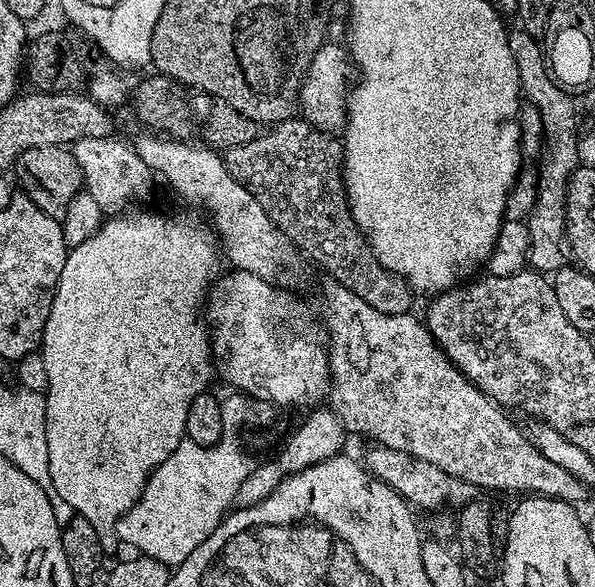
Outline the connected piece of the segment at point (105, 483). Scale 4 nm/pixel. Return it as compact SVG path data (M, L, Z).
M143 210L140 214L131 214L132 212L124 212L108 217L99 229L95 230L81 244L70 247L67 251L67 259L65 260L65 268L61 268L61 280L55 289L53 296L53 304L49 308L49 320L45 320L45 332L43 333L43 345L41 353L45 360L45 368L49 371L49 388L45 395L47 399L47 423L45 424L45 436L49 440L49 476L51 477L49 486L57 495L58 501L68 506L78 517L89 520L89 524L93 524L93 528L100 532L111 532L116 528L115 525L122 523L126 519L128 512L139 503L139 498L143 495L143 489L147 486L147 481L151 479L151 473L161 465L164 458L169 457L175 449L177 449L185 440L187 433L187 417L191 411L193 400L198 394L204 393L208 389L207 386L211 382L211 370L213 374L213 338L209 333L208 323L205 321L205 303L209 298L209 287L216 281L215 274L215 246L213 241L213 230L210 225L202 217L194 218L191 214L150 214L149 211Z

